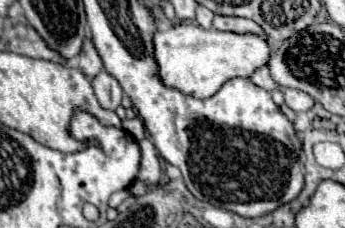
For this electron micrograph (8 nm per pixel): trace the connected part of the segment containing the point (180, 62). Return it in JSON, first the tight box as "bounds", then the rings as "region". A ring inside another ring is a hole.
{"bounds":[154,23,272,99],"region":[[[178,23],[170,31],[160,31],[154,35],[154,55],[158,59],[162,83],[198,99],[212,97],[228,79],[250,77],[256,69],[268,65],[270,53],[272,47],[268,39],[254,33],[240,35]]]}

